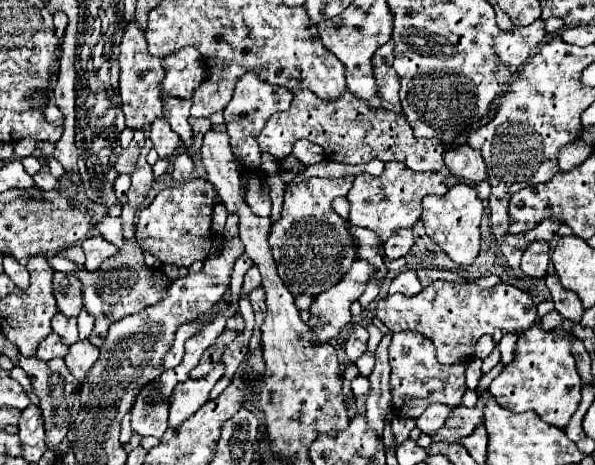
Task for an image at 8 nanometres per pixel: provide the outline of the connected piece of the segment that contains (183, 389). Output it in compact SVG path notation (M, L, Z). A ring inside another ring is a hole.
M221 364L219 368L211 370L207 376L199 380L189 378L175 388L175 392L171 394L171 406L169 406L169 426L171 428L191 418L209 400L209 392L215 386L215 382L223 376L223 372L225 368Z

